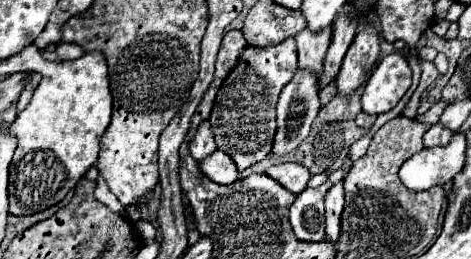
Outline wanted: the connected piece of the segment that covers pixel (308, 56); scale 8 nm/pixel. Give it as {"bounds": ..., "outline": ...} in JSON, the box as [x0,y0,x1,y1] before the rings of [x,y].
{"bounds":[295,27,331,81],"outline":[[[331,27],[317,31],[317,33],[303,29],[295,39],[297,39],[297,53],[299,53],[299,69],[307,69],[307,71],[315,73],[315,77],[319,81],[325,53],[327,53],[327,47],[331,41]]]}

